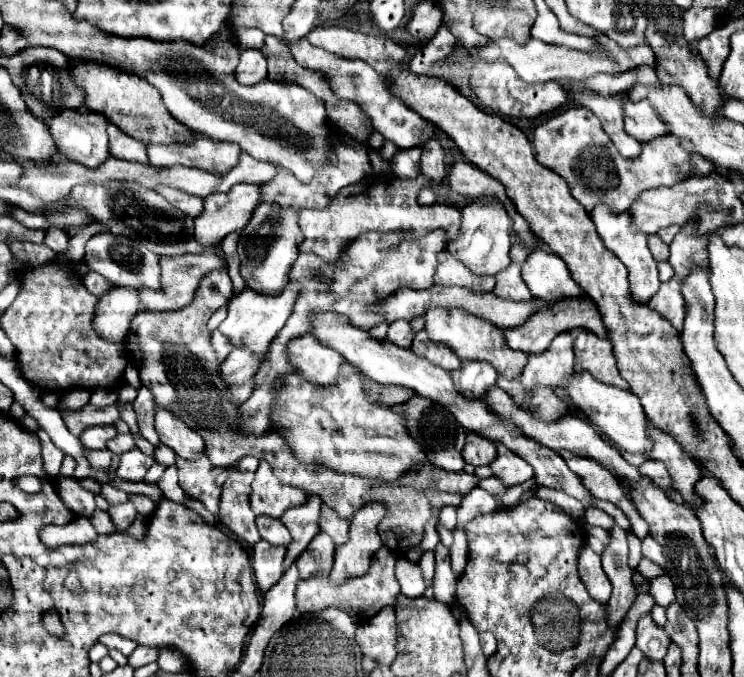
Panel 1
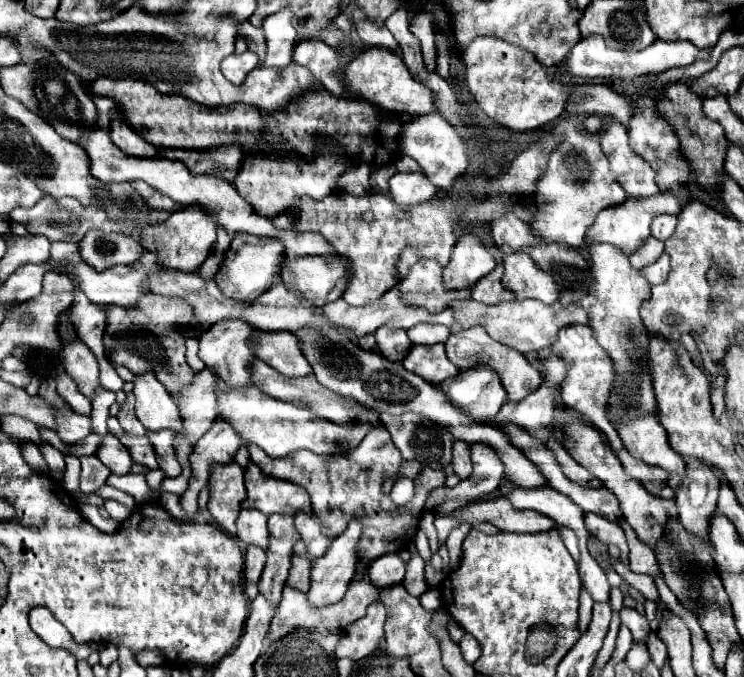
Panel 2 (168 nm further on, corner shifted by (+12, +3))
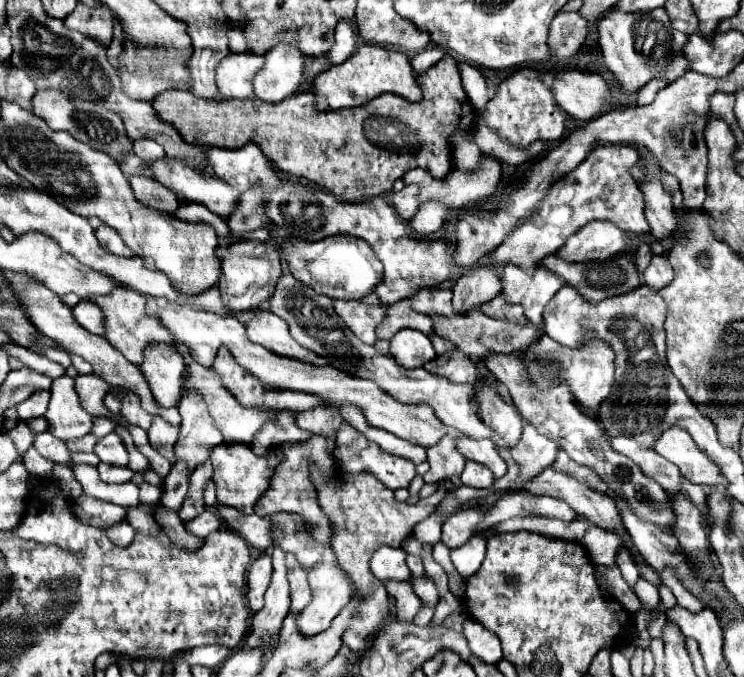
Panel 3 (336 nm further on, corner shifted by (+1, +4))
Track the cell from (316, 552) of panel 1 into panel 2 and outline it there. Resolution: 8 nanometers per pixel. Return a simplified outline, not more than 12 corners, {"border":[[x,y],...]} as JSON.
{"border":[[298,540],[286,584],[306,592],[312,560]]}

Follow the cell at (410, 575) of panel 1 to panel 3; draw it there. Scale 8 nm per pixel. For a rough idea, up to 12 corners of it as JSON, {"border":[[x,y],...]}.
{"border":[[379,547],[371,557],[377,579],[407,581],[405,551]]}

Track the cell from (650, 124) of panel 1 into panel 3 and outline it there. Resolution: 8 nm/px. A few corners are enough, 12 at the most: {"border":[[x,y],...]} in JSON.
{"border":[[573,69],[551,93],[563,111],[589,121],[607,97],[599,75]]}

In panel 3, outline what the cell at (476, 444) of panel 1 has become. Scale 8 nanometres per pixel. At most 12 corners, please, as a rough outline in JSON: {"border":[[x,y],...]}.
{"border":[[467,461],[461,481],[473,489],[491,489],[487,467]]}

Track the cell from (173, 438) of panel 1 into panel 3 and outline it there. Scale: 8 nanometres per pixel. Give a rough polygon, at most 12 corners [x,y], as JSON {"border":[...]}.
{"border":[[149,343],[139,365],[155,401],[177,407],[185,359]]}

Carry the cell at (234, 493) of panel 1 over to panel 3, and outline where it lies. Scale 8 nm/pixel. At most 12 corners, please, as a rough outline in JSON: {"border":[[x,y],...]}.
{"border":[[211,449],[217,501],[253,513],[279,457]]}

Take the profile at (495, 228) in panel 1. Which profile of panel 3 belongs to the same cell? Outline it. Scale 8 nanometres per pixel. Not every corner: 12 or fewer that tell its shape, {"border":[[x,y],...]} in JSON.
{"border":[[493,267],[469,269],[453,287],[467,313],[501,293]]}

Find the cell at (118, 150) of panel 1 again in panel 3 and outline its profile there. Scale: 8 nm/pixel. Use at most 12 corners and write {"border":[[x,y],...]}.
{"border":[[139,139],[135,155],[147,163],[165,157],[163,147],[153,139]]}

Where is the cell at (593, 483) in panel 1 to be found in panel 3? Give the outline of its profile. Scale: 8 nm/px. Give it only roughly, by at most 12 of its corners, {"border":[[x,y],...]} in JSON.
{"border":[[559,451],[553,467],[555,471],[573,473],[573,461]]}

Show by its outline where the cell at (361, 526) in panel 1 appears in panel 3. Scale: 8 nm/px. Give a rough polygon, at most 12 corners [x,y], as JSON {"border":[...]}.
{"border":[[337,563],[309,569],[311,603],[295,617],[303,637],[323,633],[351,601]]}

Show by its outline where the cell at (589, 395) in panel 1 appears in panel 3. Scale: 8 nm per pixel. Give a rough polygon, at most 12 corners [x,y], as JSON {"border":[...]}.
{"border":[[681,427],[653,447],[697,485],[727,487],[719,467]]}

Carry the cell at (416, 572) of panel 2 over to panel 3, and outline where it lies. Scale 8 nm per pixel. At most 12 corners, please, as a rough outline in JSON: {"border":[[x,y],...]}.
{"border":[[427,575],[411,581],[417,597],[435,607],[439,593]]}

